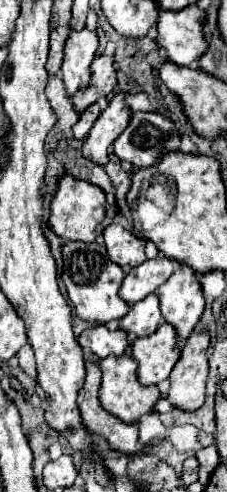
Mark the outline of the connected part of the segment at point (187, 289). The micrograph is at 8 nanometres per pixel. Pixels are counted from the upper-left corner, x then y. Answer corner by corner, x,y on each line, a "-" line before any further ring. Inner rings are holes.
181,263
179,269
169,277
169,281
161,285
157,295
165,321
175,327
179,345
183,345
205,311
201,283
195,271

